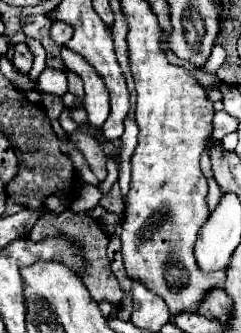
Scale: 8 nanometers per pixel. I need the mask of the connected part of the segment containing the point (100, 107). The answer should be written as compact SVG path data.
M61 46L61 58L63 58L65 66L69 70L77 72L85 82L83 106L87 110L89 124L95 128L103 126L103 122L109 116L109 92L107 92L103 78L97 76L97 72L85 62L85 58L81 58L77 52L69 50L67 46Z

